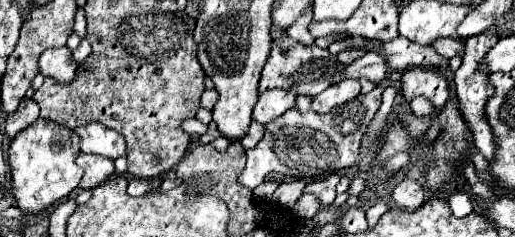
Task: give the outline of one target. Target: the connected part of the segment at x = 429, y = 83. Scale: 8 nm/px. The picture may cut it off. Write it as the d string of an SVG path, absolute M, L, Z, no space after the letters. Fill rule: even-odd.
M406 69L402 77L402 95L406 101L424 95L434 107L442 107L450 97L450 81L440 69Z

